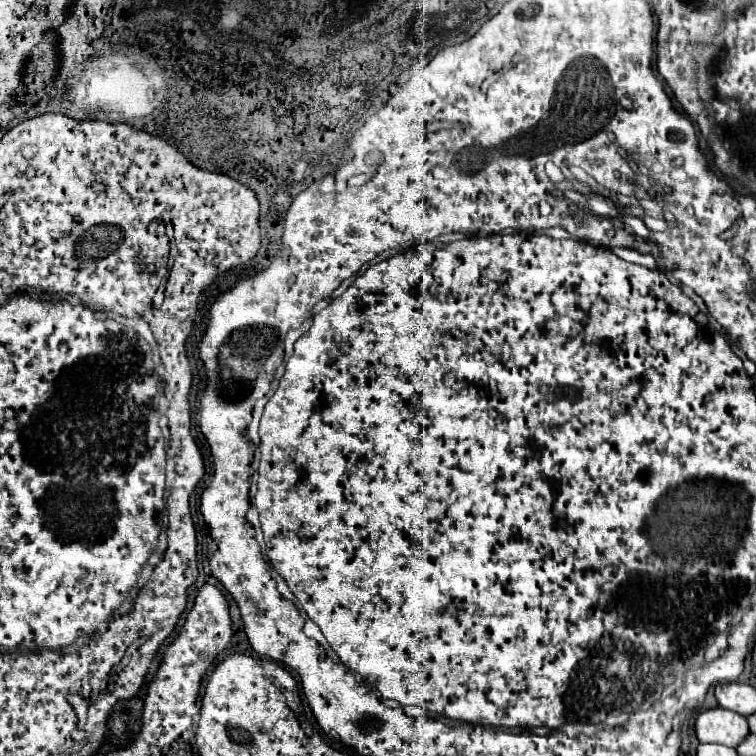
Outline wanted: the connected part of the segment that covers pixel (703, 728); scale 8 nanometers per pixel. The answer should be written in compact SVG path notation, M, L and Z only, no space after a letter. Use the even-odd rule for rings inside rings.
M713 707L699 713L695 721L695 733L699 743L721 743L737 747L749 735L747 719L735 711Z

